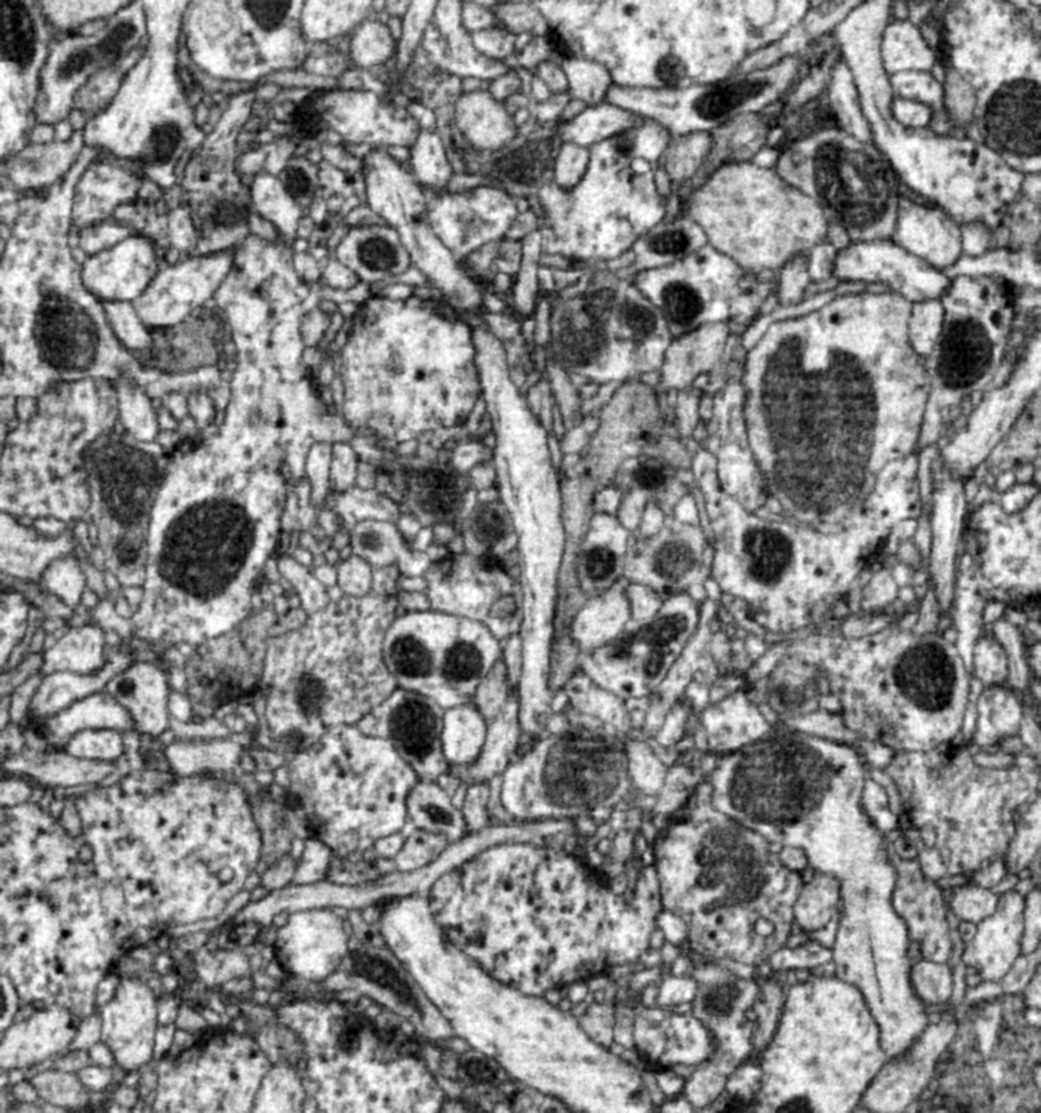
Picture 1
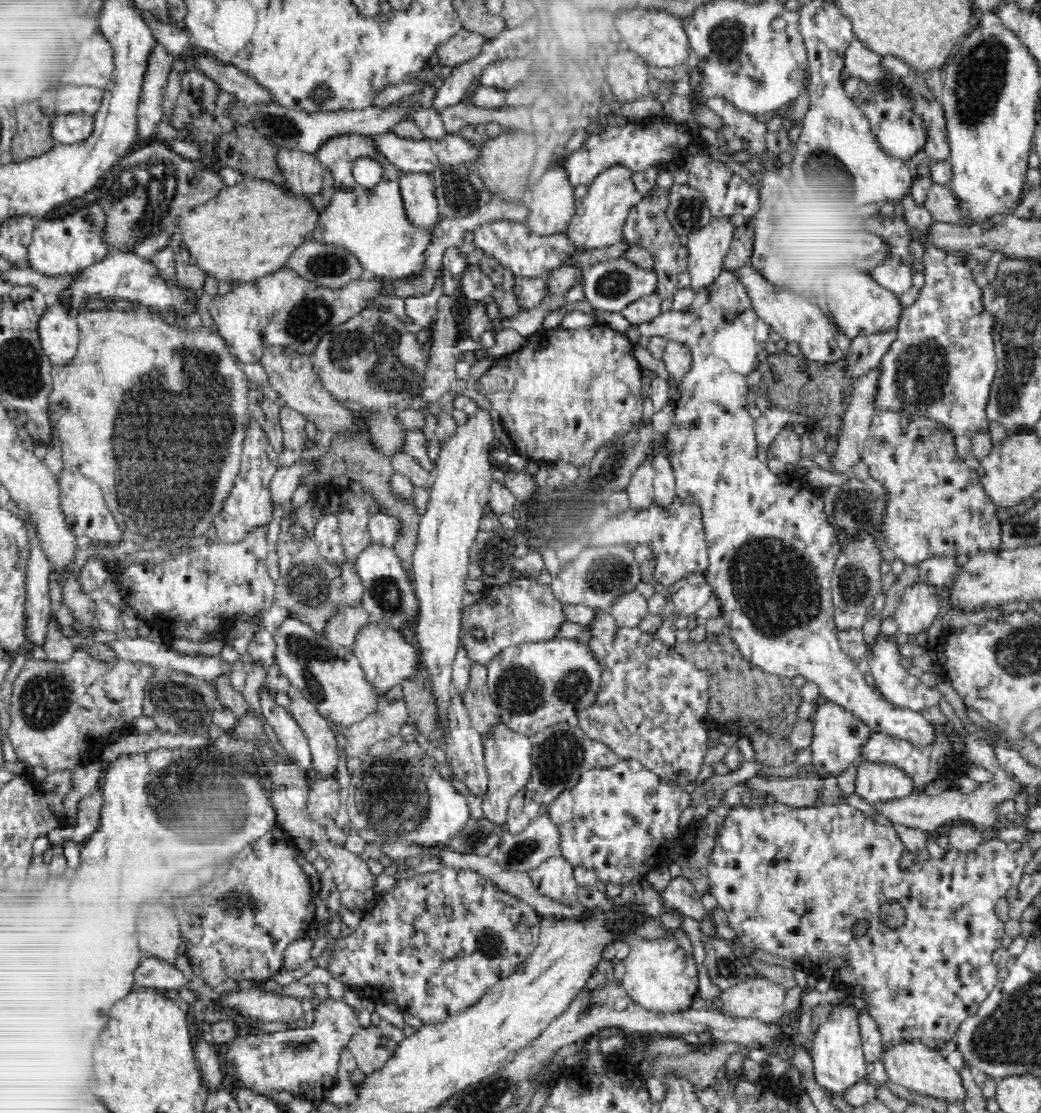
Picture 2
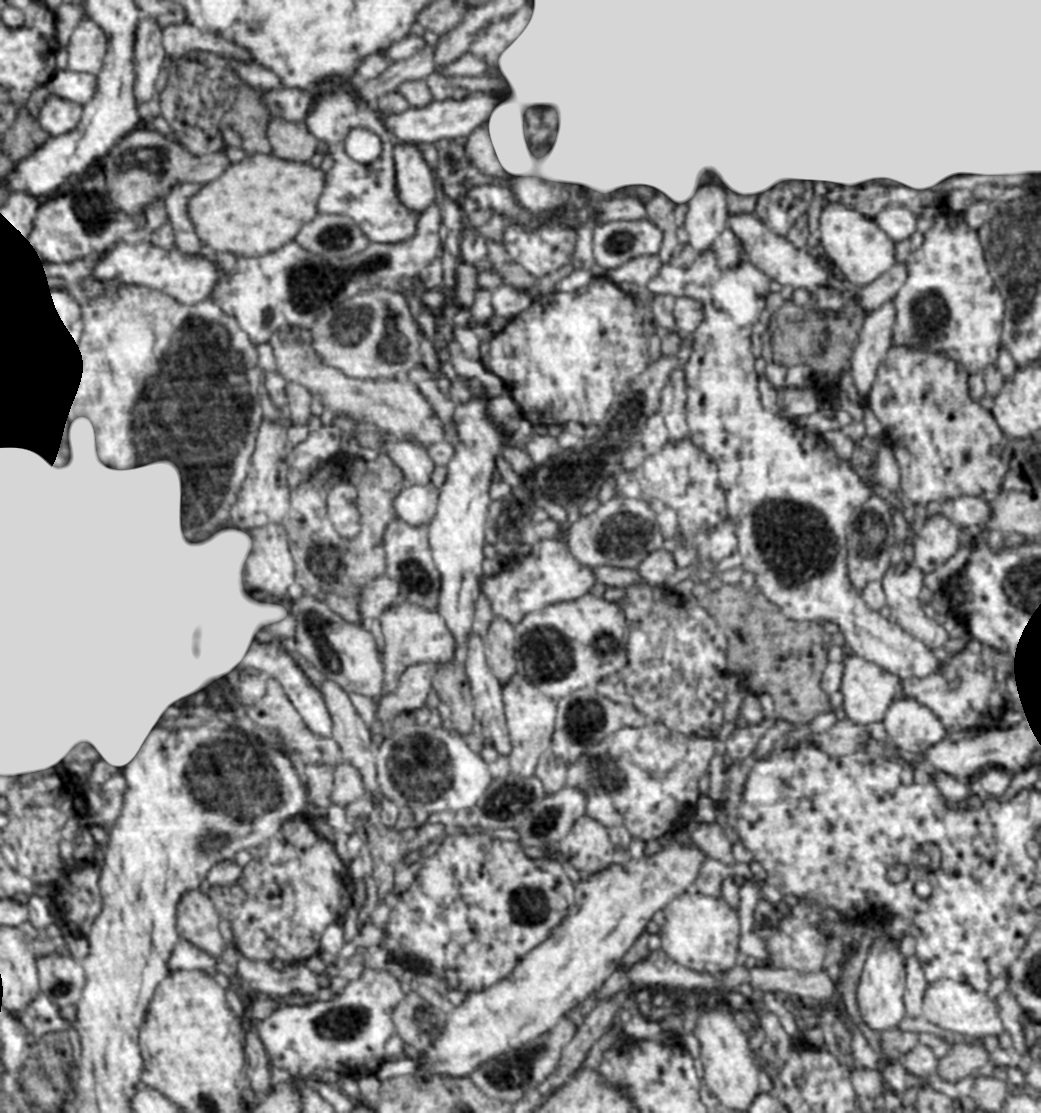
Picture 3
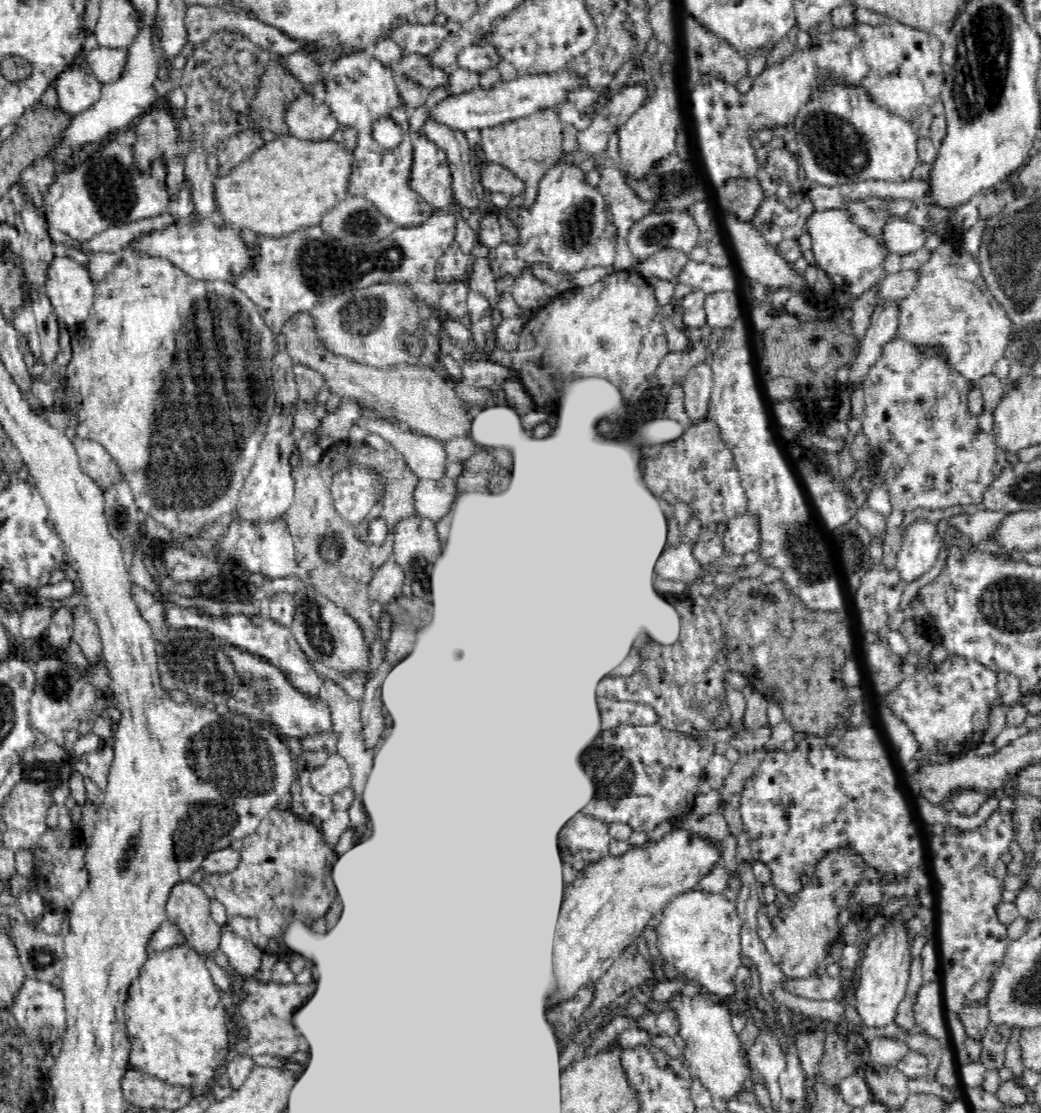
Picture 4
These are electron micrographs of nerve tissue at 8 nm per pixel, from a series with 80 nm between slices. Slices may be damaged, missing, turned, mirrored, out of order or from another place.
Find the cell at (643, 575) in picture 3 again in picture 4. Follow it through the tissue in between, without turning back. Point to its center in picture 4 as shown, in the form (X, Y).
(674, 564)

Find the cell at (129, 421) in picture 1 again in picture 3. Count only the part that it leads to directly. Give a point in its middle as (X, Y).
(874, 335)

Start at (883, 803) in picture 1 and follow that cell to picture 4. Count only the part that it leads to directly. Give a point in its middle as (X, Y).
(95, 766)

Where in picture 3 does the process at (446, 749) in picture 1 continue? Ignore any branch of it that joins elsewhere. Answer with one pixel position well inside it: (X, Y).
(530, 717)

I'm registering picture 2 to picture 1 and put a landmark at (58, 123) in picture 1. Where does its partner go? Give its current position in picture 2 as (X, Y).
(932, 162)

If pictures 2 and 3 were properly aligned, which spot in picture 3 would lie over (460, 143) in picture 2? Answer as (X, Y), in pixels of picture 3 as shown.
(453, 111)

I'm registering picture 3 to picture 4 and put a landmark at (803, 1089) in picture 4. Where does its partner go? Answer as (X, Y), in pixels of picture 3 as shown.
(813, 1086)

